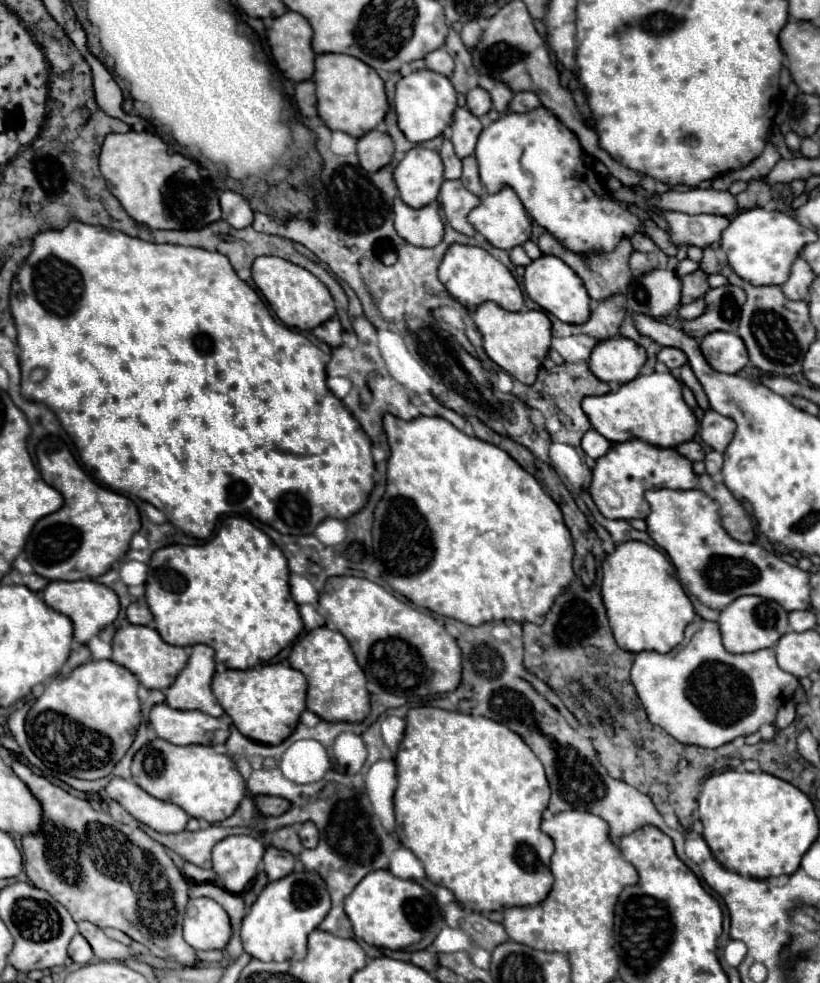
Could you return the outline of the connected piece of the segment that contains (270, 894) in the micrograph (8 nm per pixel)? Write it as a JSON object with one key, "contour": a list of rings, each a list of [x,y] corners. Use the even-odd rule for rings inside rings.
{"contour":[[[297,868],[289,876],[269,882],[255,904],[249,908],[249,914],[243,918],[241,942],[243,950],[263,962],[283,962],[283,960],[301,960],[307,954],[307,936],[313,932],[319,922],[327,916],[331,900],[325,888],[325,882],[319,874],[305,872]]]}

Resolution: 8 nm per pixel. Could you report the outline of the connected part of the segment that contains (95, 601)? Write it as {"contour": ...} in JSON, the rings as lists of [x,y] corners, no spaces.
{"contour":[[[53,580],[53,582],[49,582],[45,586],[43,598],[45,598],[47,606],[51,606],[53,610],[57,610],[57,612],[71,618],[73,630],[75,630],[73,636],[81,644],[87,644],[95,634],[99,634],[101,628],[111,624],[119,614],[119,598],[117,598],[117,594],[109,586],[99,584],[95,580],[75,580],[75,582]]]}

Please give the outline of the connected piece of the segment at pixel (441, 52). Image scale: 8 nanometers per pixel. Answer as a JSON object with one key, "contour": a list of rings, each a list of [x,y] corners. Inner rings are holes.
{"contour":[[[439,48],[439,50],[433,50],[427,58],[425,58],[425,64],[429,70],[433,72],[439,72],[443,76],[451,76],[453,74],[453,58],[445,52],[445,48]]]}

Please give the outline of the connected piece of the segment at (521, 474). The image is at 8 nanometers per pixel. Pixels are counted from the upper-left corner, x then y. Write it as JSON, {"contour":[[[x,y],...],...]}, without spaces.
{"contour":[[[385,414],[383,428],[385,428],[387,440],[389,440],[389,448],[393,450],[393,458],[389,458],[389,462],[387,462],[387,490],[375,508],[375,524],[373,524],[373,550],[375,550],[375,556],[379,558],[379,562],[385,566],[383,580],[395,592],[409,598],[415,606],[427,608],[427,610],[447,616],[447,618],[461,620],[469,626],[481,626],[481,624],[487,624],[493,620],[515,620],[519,624],[523,624],[523,622],[543,624],[545,614],[553,606],[553,600],[561,592],[565,592],[565,588],[569,588],[569,584],[573,582],[573,568],[571,568],[573,540],[571,540],[569,528],[563,522],[563,514],[561,514],[559,506],[553,502],[553,498],[507,452],[503,452],[501,448],[487,444],[479,438],[471,438],[471,436],[463,434],[445,418],[419,416],[411,422],[405,422],[391,414]]]}

